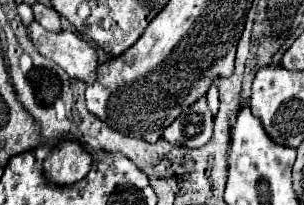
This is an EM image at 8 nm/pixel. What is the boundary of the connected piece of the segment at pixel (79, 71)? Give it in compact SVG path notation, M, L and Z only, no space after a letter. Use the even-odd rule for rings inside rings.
M36 20L28 24L28 38L44 58L64 68L68 76L78 78L86 84L94 82L98 54L90 42L82 40L78 34L70 30L62 32L44 30Z

